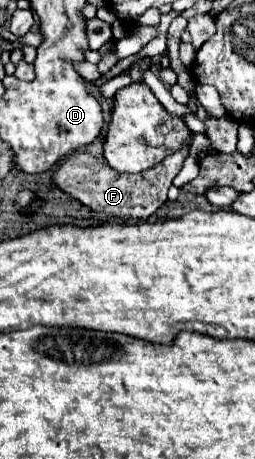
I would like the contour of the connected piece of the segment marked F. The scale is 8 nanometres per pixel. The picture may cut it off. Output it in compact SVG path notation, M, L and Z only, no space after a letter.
M192 137L188 145L174 151L170 157L166 157L162 163L154 165L152 169L146 169L142 173L118 173L106 163L98 161L94 155L86 151L74 151L70 153L62 165L52 173L52 183L68 193L72 199L80 201L88 209L100 213L106 219L118 219L118 221L144 221L148 219L156 209L160 209L166 203L166 193L172 185L172 179L182 169L184 159L188 157Z

